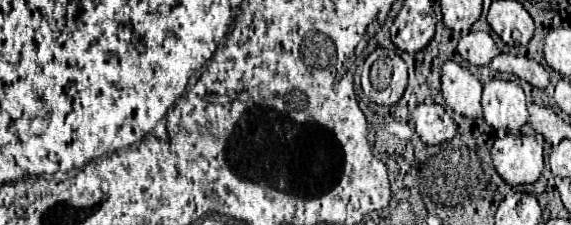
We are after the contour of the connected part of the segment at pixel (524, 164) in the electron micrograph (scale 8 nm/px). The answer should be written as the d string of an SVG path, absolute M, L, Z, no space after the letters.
M534 136L496 138L492 146L492 162L506 184L532 184L542 176L542 146Z

